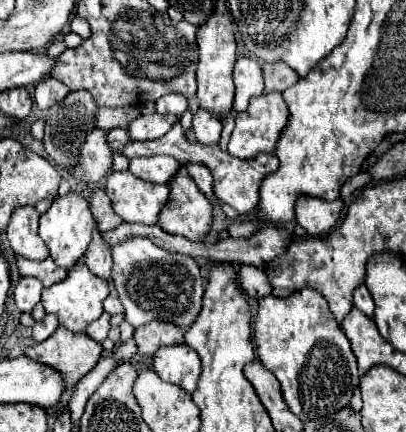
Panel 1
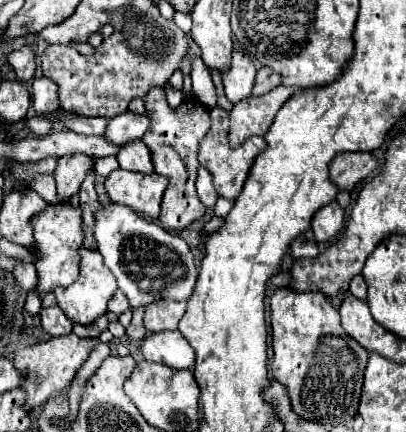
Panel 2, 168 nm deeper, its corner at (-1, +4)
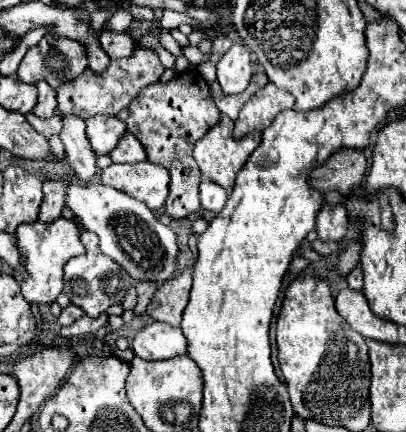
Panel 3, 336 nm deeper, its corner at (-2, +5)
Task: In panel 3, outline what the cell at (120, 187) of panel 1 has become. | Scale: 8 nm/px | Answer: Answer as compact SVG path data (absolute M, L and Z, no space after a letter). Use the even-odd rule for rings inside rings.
M151 162L111 164L101 172L101 182L145 202L153 212L159 212L167 198L169 172Z

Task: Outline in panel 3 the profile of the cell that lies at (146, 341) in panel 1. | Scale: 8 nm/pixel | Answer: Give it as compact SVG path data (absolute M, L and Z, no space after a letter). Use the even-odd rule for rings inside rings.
M183 270L175 280L169 280L167 284L161 284L153 298L151 304L147 306L147 314L153 320L179 326L181 324L181 314L189 302L189 290L191 290L191 270Z

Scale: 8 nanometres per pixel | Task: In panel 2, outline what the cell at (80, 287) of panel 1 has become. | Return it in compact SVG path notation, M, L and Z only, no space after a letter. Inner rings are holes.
M80 249L80 277L70 285L70 287L58 287L54 289L54 295L58 299L58 307L66 313L66 317L70 317L74 323L80 325L90 325L94 323L100 315L106 313L106 303L110 301L110 297L116 291L116 277L110 273L110 269L106 269L102 255L96 249Z

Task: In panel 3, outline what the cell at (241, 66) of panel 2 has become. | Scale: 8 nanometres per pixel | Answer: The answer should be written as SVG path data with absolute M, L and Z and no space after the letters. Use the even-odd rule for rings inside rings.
M233 44L217 62L217 82L225 94L239 94L249 86L253 68L249 52L243 44Z

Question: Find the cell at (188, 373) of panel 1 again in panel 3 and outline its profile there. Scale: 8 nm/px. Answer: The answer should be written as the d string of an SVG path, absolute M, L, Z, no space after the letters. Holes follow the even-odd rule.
M153 322L135 334L131 348L143 360L167 360L187 354L187 338L181 328Z

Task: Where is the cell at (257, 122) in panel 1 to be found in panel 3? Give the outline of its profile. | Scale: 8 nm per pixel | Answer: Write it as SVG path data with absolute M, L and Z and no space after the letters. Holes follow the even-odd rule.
M269 82L241 108L233 136L241 138L249 132L263 132L285 108L293 108L293 96Z

